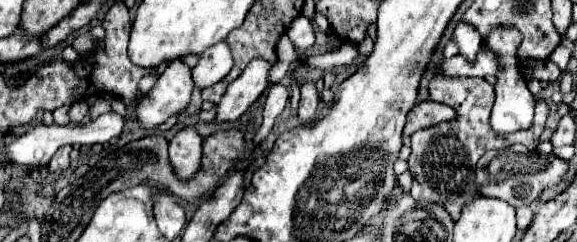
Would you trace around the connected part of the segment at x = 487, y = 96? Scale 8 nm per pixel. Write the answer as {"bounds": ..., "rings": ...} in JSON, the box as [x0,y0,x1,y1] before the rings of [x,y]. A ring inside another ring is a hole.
{"bounds":[409,69,549,221],"rings":[[[439,69],[439,73],[435,73],[435,77],[429,83],[429,93],[433,101],[443,101],[445,105],[453,107],[457,117],[453,121],[445,121],[429,129],[419,129],[411,135],[409,171],[413,175],[413,185],[409,193],[415,199],[431,199],[443,203],[453,221],[457,221],[457,217],[461,215],[461,207],[481,197],[475,187],[475,165],[479,157],[489,149],[505,149],[513,143],[523,143],[525,147],[535,149],[549,115],[549,105],[545,103],[545,99],[537,97],[535,117],[529,131],[497,135],[489,129],[489,113],[495,101],[495,91],[485,79],[445,77],[445,73],[441,73]]]}

